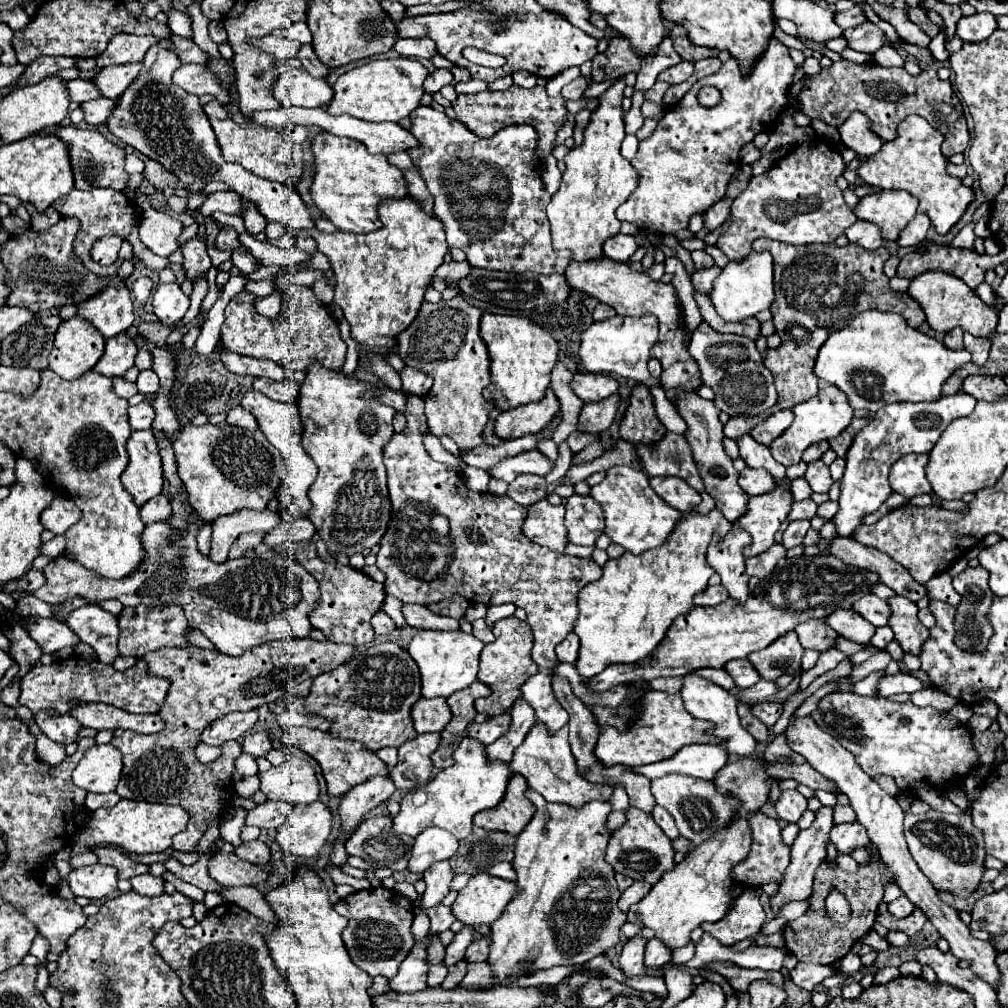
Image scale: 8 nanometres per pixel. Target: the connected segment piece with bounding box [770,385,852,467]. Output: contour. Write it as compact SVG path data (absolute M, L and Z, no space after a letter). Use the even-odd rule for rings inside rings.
M824 385L820 387L818 395L816 397L810 397L798 405L792 407L792 413L794 413L794 421L792 425L778 437L772 441L770 445L770 451L772 451L772 457L782 463L784 467L790 467L794 463L800 463L802 461L802 453L822 441L822 439L834 439L836 435L840 435L852 421L852 407L848 405L846 401L846 395L834 387L834 385Z

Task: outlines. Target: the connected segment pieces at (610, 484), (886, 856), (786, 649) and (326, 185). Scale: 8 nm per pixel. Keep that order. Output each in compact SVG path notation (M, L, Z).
M618 465L610 467L606 471L606 479L590 489L590 495L602 505L606 529L604 533L618 545L622 545L626 551L640 555L652 547L662 545L668 535L674 531L676 523L684 517L682 511L676 511L670 507L662 497L654 495L654 489L650 487L650 479L644 471Z
M790 717L790 723L786 727L786 741L788 747L796 753L800 753L802 757L806 757L806 761L824 777L832 779L838 789L842 793L848 795L850 799L850 807L856 813L856 821L860 825L866 827L870 841L878 847L878 853L882 857L882 861L890 867L890 871L896 875L898 879L898 887L902 889L902 893L918 907L924 911L924 915L928 917L928 921L938 929L938 933L950 943L950 953L954 953L958 959L970 959L970 969L980 975L984 981L988 981L992 987L998 985L998 977L1000 971L994 963L996 959L996 951L988 941L978 941L970 935L968 925L964 925L958 917L958 911L952 909L950 905L946 905L944 901L940 901L938 891L934 889L934 885L930 885L930 881L926 881L926 875L918 869L918 865L914 863L914 859L910 857L910 851L906 847L906 839L904 839L904 827L902 827L902 819L904 819L904 811L900 809L900 805L896 803L894 797L890 797L886 791L882 791L876 781L872 777L868 777L860 765L854 761L852 753L842 749L842 745L828 733L824 733L822 729L818 729L818 725L814 723L812 717Z
M794 631L782 635L776 639L772 645L758 653L750 653L750 661L760 673L760 677L774 681L780 675L792 675L800 669L800 659L802 659L802 645L798 641L798 635Z
M322 131L312 143L312 153L316 161L316 175L312 179L310 195L340 231L372 233L380 229L380 201L404 199L410 195L404 181L404 173L398 167L390 165L386 155L368 153L366 145L362 145L360 141L350 141L346 137L336 137Z

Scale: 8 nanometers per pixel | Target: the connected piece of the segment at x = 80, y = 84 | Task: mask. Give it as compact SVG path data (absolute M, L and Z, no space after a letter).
M84 79L66 81L66 91L70 93L70 101L74 101L74 103L84 103L84 101L102 97L102 95L98 93L96 85L94 85L92 81L84 81Z

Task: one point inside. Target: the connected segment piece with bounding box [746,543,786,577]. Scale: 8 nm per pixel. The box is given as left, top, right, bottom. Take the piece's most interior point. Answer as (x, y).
(762, 565)

